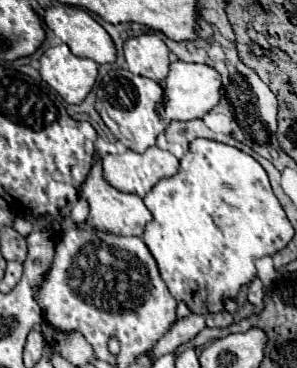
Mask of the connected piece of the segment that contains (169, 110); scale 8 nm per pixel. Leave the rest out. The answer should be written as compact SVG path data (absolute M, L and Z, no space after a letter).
M172 61L170 73L164 79L164 83L166 83L164 104L160 116L168 122L168 125L173 120L187 122L200 119L220 101L220 75L210 65Z

